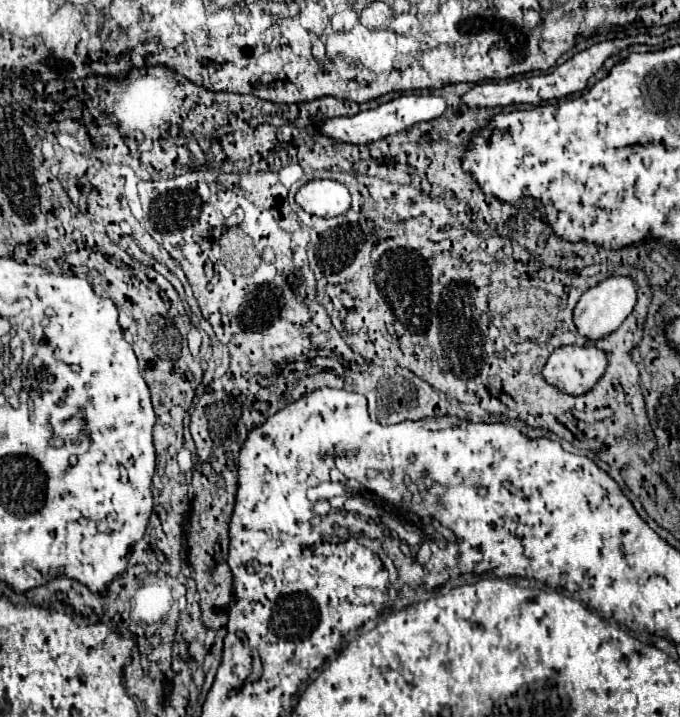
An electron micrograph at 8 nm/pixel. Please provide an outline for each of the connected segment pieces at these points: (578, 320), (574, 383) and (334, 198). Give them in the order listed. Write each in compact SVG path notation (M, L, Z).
M610 277L606 281L602 281L600 285L588 289L580 301L574 307L574 323L580 335L584 335L586 339L604 339L610 333L614 333L622 321L632 313L636 305L636 285L630 277Z
M570 345L564 349L556 349L556 353L550 355L548 363L542 369L542 375L548 385L554 385L560 391L578 397L588 393L596 385L606 365L608 359L604 357L604 351L596 349L594 345Z
M320 179L300 187L296 193L296 203L310 215L330 219L350 209L350 193L338 181Z

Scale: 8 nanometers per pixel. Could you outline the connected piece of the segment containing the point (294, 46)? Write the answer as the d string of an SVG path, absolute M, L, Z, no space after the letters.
M293 18L284 19L280 29L289 43L294 54L310 58L312 57L312 43L317 36L308 33L301 25L295 25Z

